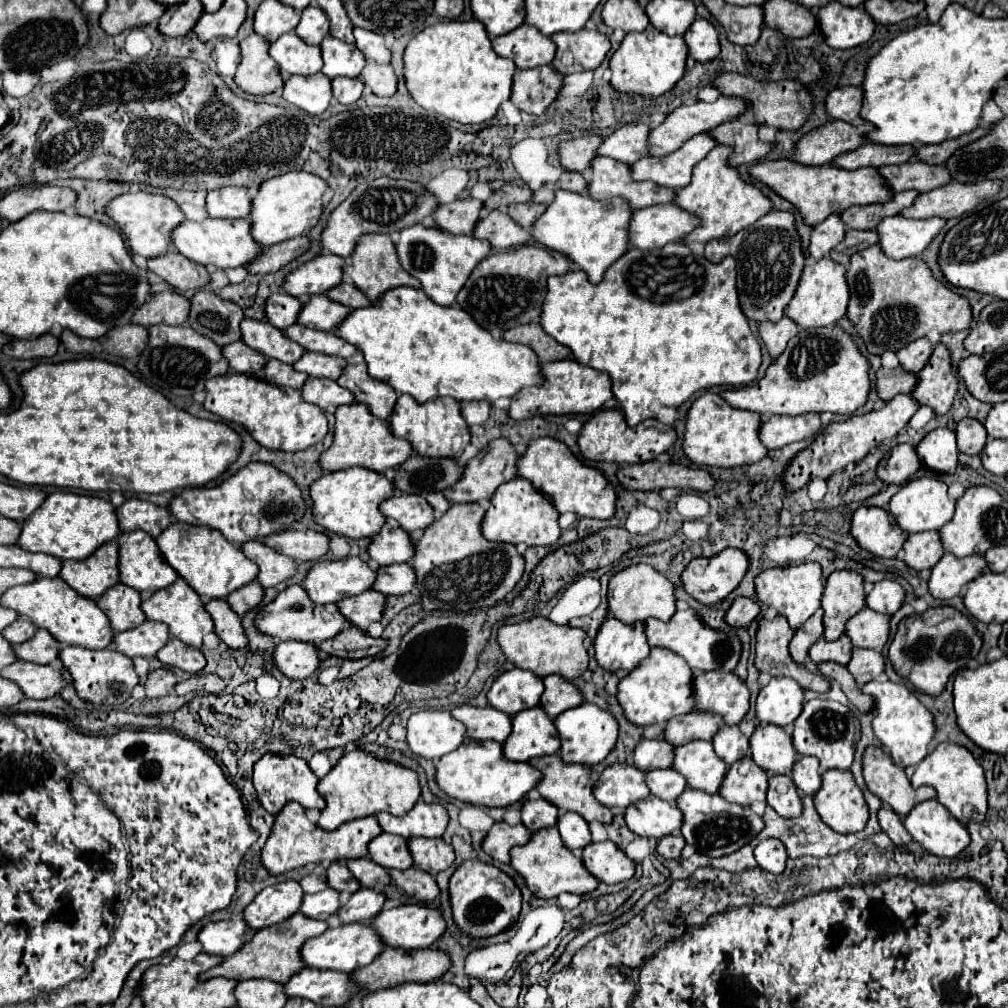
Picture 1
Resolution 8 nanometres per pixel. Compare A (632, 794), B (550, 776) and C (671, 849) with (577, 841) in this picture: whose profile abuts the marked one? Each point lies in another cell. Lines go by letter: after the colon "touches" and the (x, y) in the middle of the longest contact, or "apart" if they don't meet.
A: apart
B: touches (576, 813)
C: apart

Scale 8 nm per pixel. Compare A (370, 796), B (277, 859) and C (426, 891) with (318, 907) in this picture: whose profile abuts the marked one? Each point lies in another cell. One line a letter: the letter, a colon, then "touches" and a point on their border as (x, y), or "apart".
A: apart
B: apart
C: apart

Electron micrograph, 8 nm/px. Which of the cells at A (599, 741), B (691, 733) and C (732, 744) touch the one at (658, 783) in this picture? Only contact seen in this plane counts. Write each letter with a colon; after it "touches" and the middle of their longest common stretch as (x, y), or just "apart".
A: apart
B: apart
C: apart

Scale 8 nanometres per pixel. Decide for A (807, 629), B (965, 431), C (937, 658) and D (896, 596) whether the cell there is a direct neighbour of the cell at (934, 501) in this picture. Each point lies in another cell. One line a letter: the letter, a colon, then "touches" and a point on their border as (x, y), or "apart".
A: apart
B: apart
C: apart
D: apart

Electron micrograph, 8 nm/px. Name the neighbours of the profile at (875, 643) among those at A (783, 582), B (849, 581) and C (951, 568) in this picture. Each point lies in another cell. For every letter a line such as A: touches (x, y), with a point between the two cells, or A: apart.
A: apart
B: touches (850, 618)
C: apart

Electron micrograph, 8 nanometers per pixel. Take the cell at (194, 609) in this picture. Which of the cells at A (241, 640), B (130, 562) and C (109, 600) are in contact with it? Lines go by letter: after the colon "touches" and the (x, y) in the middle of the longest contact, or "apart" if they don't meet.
A: touches (209, 615)
B: touches (163, 588)
C: touches (142, 609)

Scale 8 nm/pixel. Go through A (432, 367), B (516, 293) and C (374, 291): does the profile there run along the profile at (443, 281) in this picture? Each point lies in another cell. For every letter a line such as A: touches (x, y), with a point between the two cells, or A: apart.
A: touches (433, 300)
B: touches (470, 275)
C: touches (404, 269)

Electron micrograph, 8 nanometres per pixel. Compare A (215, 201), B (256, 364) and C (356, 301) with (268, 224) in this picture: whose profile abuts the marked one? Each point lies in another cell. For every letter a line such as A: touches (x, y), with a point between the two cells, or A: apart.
A: touches (250, 207)
B: apart
C: apart

